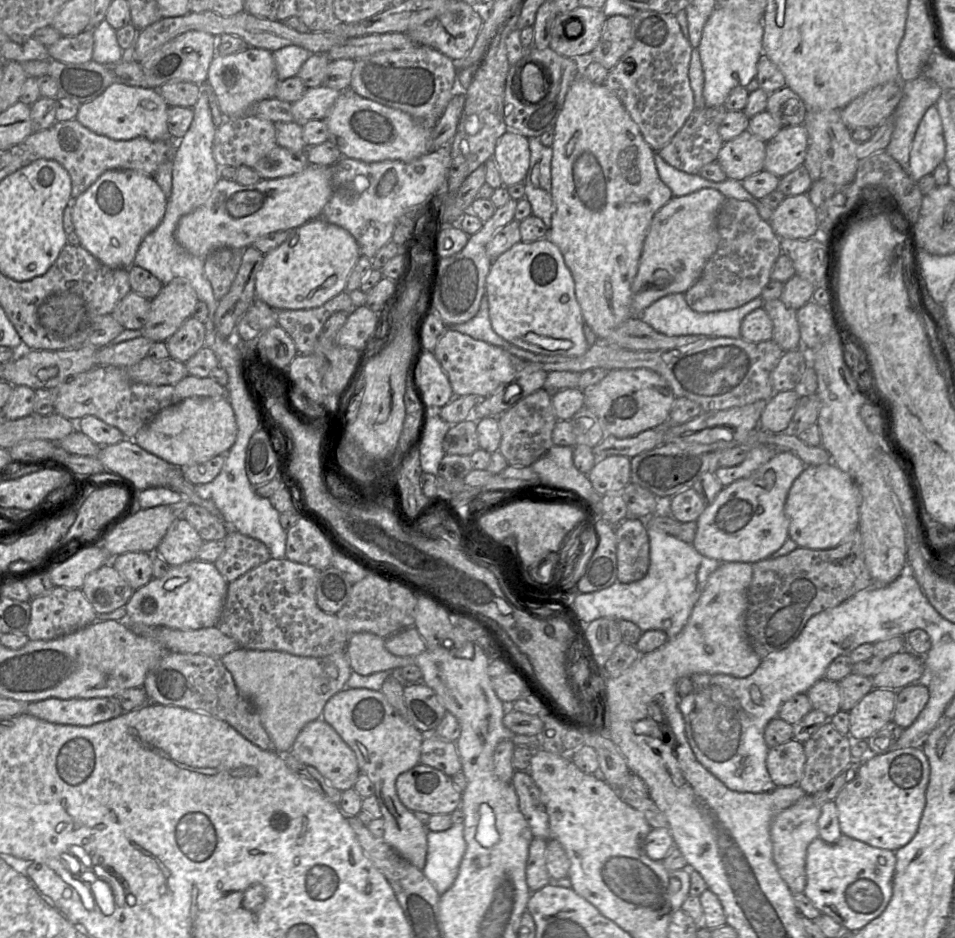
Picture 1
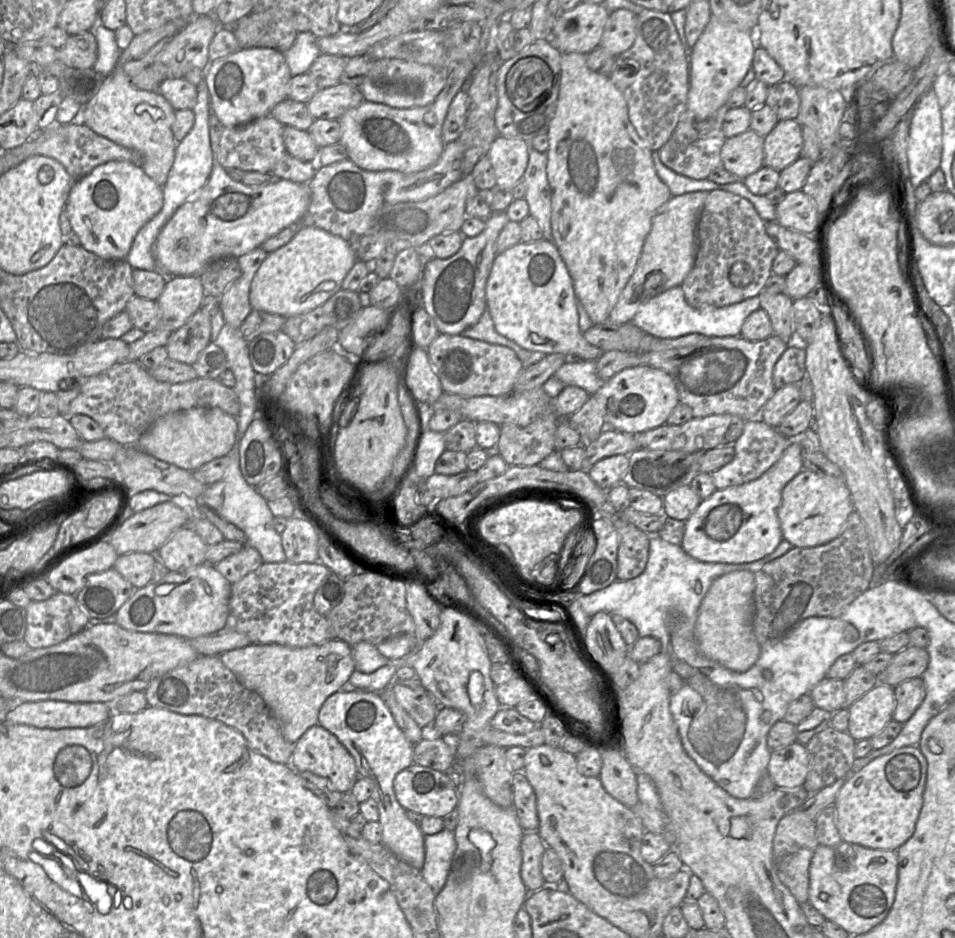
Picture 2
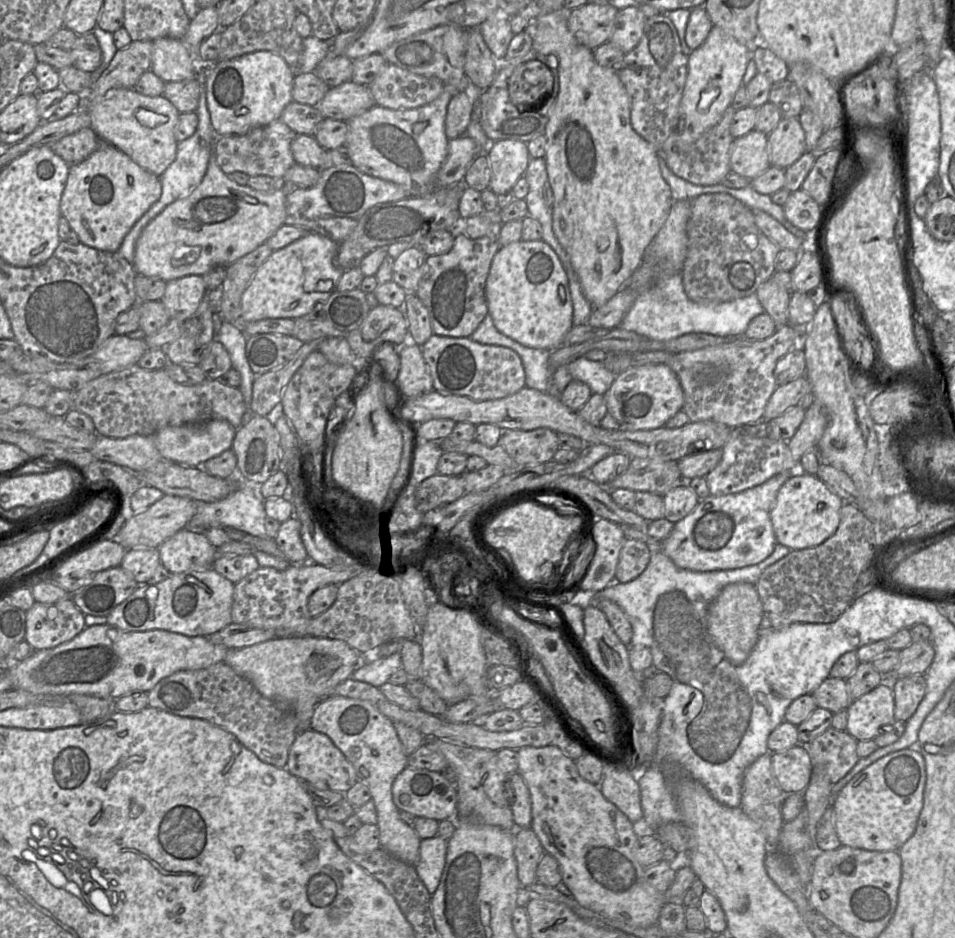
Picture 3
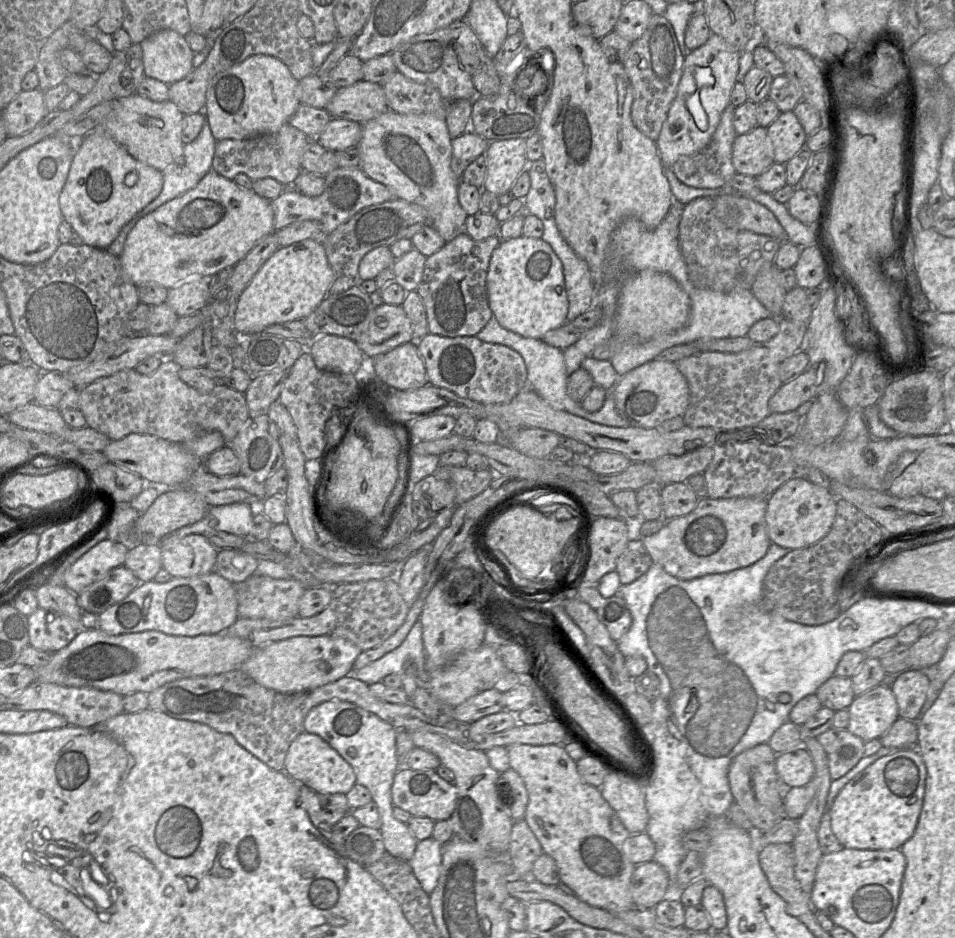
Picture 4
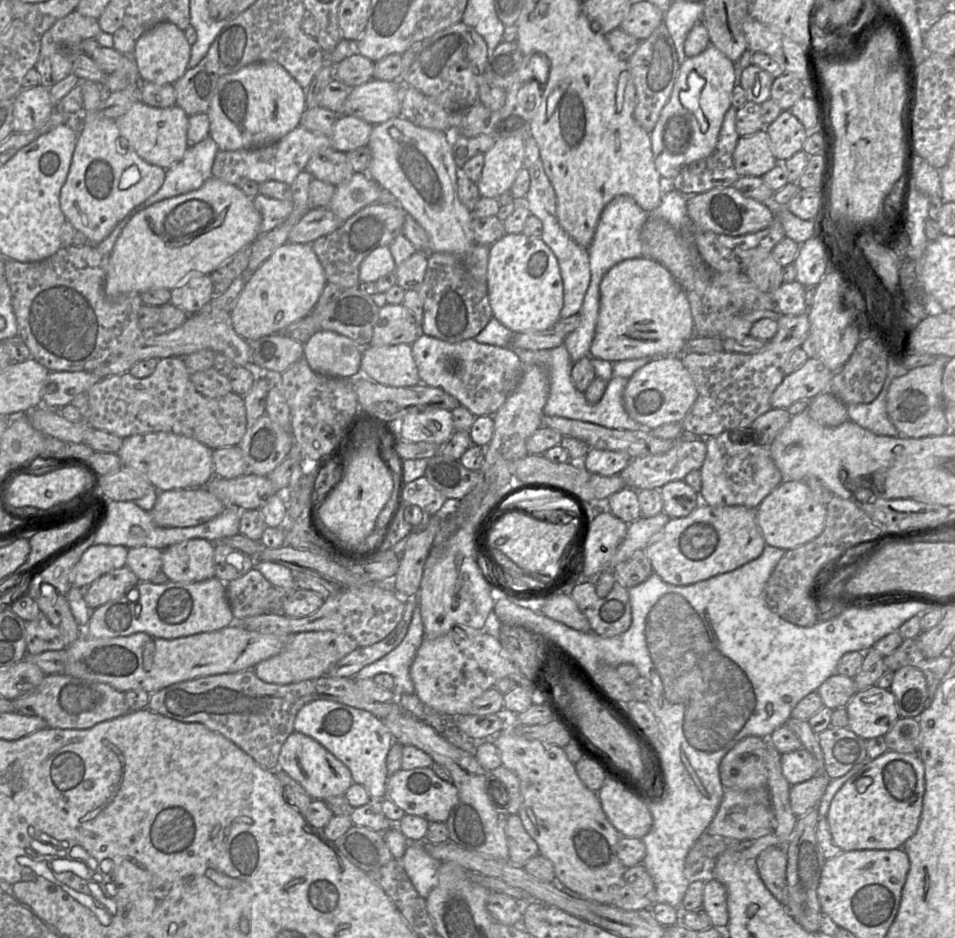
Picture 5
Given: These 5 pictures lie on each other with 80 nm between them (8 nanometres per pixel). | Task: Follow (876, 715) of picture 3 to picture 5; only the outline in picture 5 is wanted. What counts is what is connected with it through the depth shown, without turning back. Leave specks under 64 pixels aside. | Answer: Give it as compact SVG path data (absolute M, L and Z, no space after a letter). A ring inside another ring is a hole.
M876 685L857 691L845 708L848 728L865 740L884 736L899 718L893 693Z

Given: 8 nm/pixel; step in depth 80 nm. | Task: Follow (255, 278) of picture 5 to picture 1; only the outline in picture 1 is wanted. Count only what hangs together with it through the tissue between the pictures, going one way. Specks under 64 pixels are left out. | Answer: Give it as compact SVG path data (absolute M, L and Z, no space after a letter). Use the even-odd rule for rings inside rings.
M322 217L289 231L287 239L265 254L256 275L255 296L275 310L308 310L346 291L348 277L361 254L355 238Z

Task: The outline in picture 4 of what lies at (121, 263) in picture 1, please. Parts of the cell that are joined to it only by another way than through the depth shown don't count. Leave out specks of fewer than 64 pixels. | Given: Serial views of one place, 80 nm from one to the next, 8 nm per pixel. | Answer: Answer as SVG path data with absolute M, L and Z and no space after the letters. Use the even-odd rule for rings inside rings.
M98 129L80 139L79 148L74 154L66 183L59 197L60 210L64 220L81 236L85 245L107 249L122 228L158 197L163 182L164 175L161 171L136 160L113 137Z

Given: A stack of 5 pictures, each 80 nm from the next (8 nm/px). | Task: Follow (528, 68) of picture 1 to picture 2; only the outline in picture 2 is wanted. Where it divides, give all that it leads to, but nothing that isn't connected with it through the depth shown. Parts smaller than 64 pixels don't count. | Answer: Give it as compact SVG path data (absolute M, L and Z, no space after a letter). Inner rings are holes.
M521 59L506 77L506 90L512 104L523 112L539 108L549 97L553 72L543 59Z

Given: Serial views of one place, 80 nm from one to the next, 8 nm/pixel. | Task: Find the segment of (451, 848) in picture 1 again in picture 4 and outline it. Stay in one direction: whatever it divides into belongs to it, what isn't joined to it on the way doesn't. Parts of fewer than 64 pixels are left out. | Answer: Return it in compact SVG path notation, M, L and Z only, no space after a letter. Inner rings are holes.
M435 839L418 841L413 857L408 861L423 890L429 895L437 885L442 863L443 845Z

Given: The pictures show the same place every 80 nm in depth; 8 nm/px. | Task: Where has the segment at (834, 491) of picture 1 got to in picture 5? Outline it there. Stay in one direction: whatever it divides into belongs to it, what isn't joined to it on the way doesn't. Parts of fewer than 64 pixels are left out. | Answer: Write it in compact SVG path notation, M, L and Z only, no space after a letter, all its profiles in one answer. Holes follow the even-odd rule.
M783 481L755 511L758 527L768 546L792 550L813 541L824 531L826 506L816 500L803 481Z

